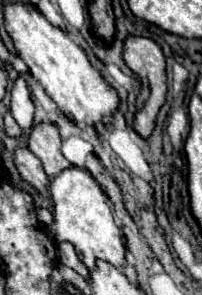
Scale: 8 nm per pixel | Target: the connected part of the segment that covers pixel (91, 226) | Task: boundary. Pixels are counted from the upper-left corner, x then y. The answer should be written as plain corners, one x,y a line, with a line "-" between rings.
68,167
54,179
50,179
50,197
54,203
54,221
48,227
48,231
54,235
56,241
70,241
76,249
78,259
88,267
96,267
96,259
108,261
114,267
124,265
124,253
126,247
122,243
122,233
114,223
112,211
108,207
108,197
96,183
96,179
80,169
80,167

